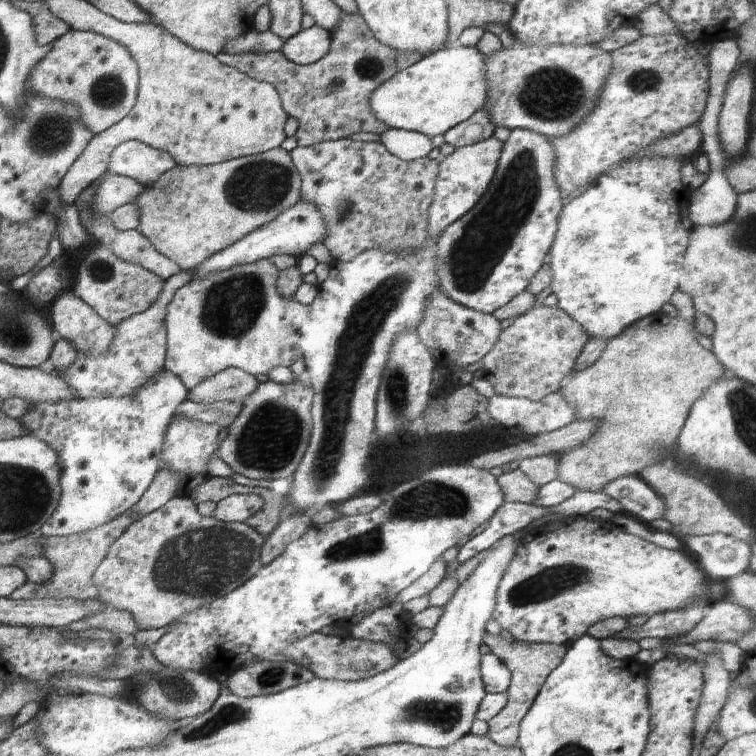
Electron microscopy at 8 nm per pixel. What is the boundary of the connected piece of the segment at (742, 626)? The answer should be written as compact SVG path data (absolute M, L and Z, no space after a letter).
M730 600L708 605L703 613L702 620L684 636L683 641L669 639L663 642L694 644L697 641L702 642L702 640L716 640L716 642L734 644L755 624L755 620L747 608Z

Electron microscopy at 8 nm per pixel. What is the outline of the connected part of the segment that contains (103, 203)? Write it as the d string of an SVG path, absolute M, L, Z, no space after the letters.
M104 174L100 180L95 205L103 213L110 213L126 203L134 203L145 189L142 183L122 175Z

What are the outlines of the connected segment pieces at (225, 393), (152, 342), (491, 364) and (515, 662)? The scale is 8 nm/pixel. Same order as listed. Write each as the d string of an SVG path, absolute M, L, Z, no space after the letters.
M230 367L188 391L188 400L209 405L216 401L242 401L254 392L258 381L246 371Z
M182 270L178 274L167 278L163 282L159 297L154 299L152 306L130 318L124 319L115 326L114 338L110 343L109 350L104 355L95 356L93 359L78 356L68 370L62 373L56 372L56 375L62 377L67 385L71 386L73 393L77 394L77 398L86 399L87 401L106 397L130 396L130 394L136 393L150 377L153 377L156 373L161 373L161 370L164 369L167 349L167 328L164 319L167 315L167 306L174 293L181 286L188 284L192 278L193 275L190 271Z
M536 304L500 333L492 350L481 362L481 374L487 377L498 395L539 401L561 387L566 376L574 370L576 359L589 338L582 325L564 310Z
M488 632L483 636L483 643L507 664L511 672L511 683L507 688L507 703L503 709L491 718L487 723L489 729L488 738L500 746L511 747L517 744L519 737L519 724L532 706L540 687L544 684L549 674L562 662L567 651L564 645L552 643L527 643L524 641L511 641L501 635L493 635Z

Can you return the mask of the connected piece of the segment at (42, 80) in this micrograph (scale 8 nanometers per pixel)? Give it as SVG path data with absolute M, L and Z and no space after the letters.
M70 28L64 36L56 39L52 50L32 68L30 91L41 94L43 98L58 99L64 104L74 105L78 108L80 120L86 128L98 134L122 120L134 108L139 85L138 71L137 62L125 46L92 31L77 31Z

